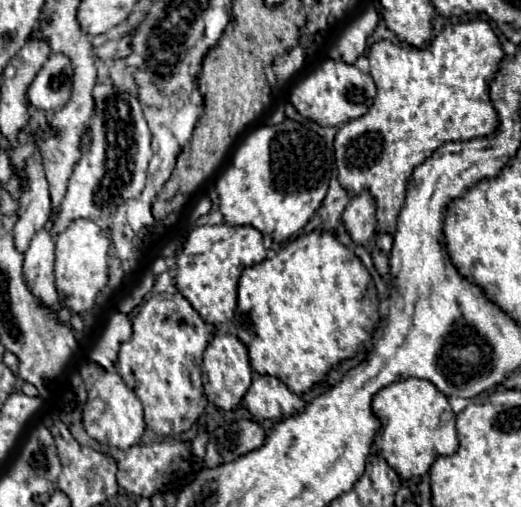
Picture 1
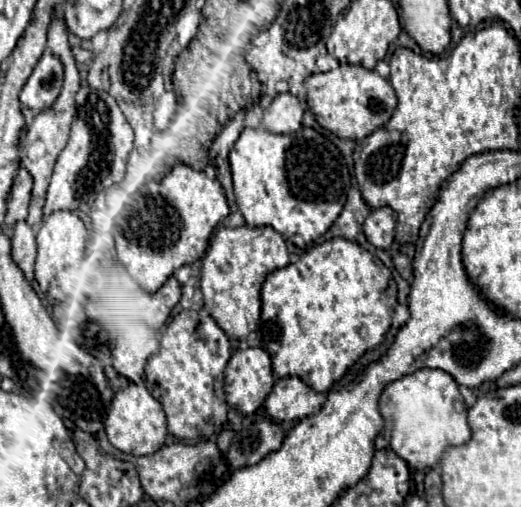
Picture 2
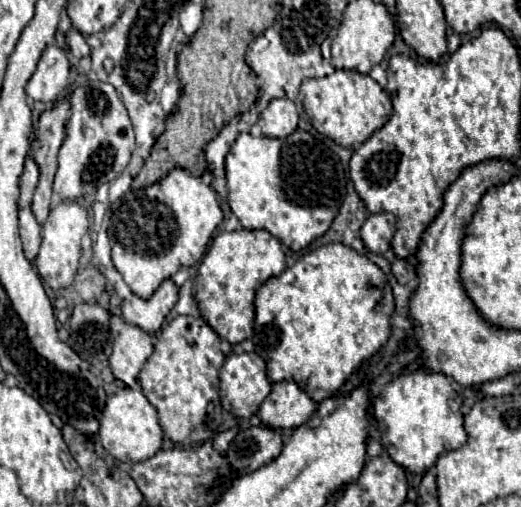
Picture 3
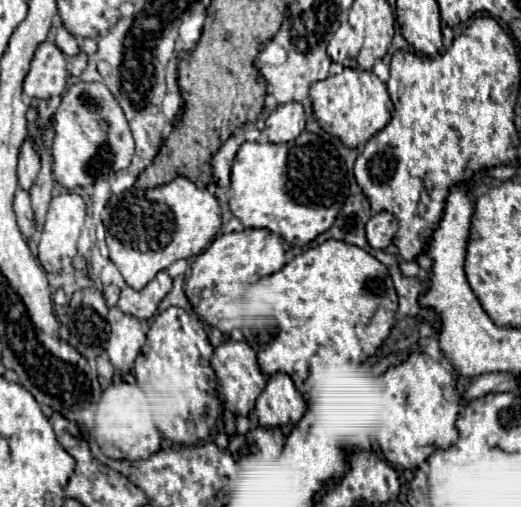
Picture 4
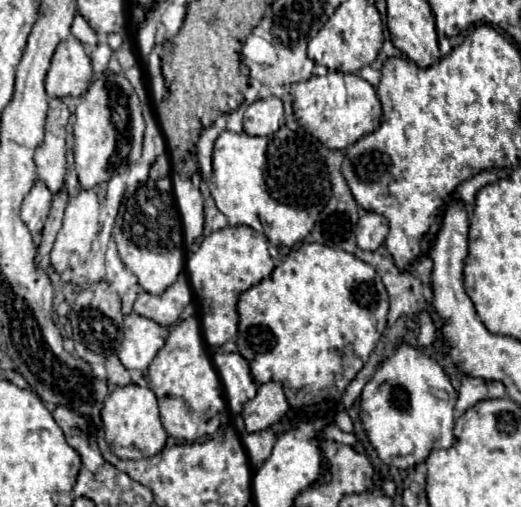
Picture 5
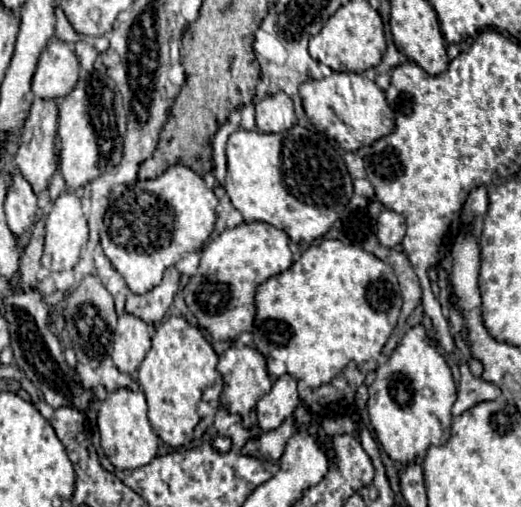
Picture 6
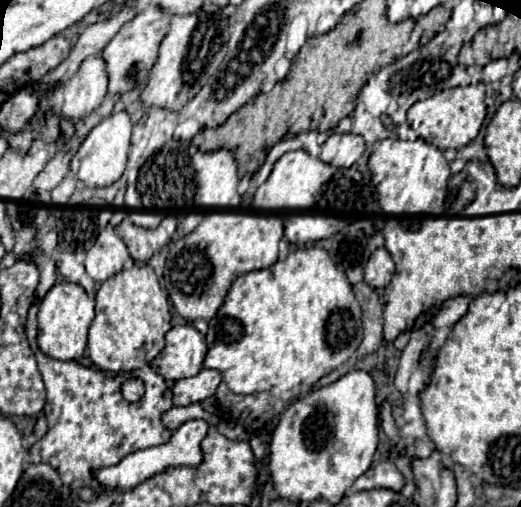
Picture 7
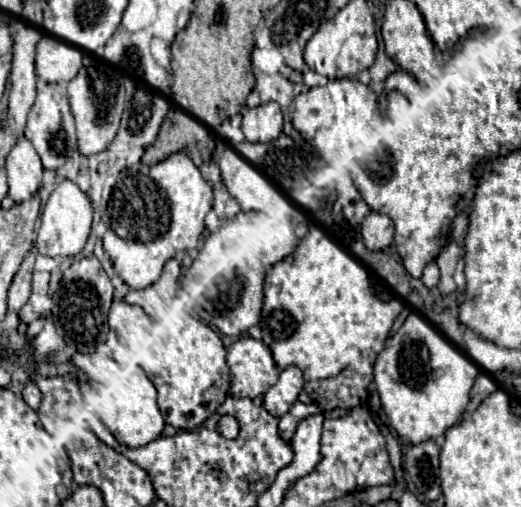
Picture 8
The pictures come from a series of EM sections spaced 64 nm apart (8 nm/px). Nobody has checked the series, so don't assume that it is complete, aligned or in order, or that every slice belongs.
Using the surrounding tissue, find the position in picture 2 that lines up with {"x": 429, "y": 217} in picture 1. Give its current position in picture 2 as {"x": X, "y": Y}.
{"x": 448, "y": 227}

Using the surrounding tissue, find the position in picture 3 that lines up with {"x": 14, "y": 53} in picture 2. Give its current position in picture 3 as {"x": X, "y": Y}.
{"x": 18, "y": 47}

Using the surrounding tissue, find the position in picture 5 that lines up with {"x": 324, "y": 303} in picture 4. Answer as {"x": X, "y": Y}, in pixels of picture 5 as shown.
{"x": 316, "y": 311}

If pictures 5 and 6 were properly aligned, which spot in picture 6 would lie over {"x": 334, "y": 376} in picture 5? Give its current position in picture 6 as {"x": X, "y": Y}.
{"x": 347, "y": 372}

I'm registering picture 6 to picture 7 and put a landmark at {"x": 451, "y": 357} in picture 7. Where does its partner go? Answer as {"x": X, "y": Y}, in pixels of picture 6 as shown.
{"x": 490, "y": 258}

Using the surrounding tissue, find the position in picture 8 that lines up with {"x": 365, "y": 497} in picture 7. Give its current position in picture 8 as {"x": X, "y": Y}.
{"x": 486, "y": 405}

